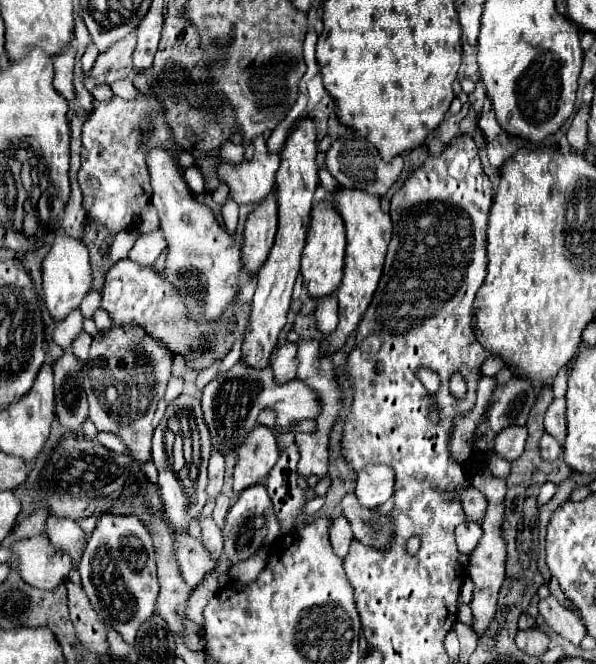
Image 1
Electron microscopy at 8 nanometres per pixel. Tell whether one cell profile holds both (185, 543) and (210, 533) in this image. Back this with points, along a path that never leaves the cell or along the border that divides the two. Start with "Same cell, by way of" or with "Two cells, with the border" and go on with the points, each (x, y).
Two cells, with the border (200, 540), (202, 542), (202, 545), (205, 547), (205, 550), (208, 552), (208, 555), (213, 560), (218, 561)

